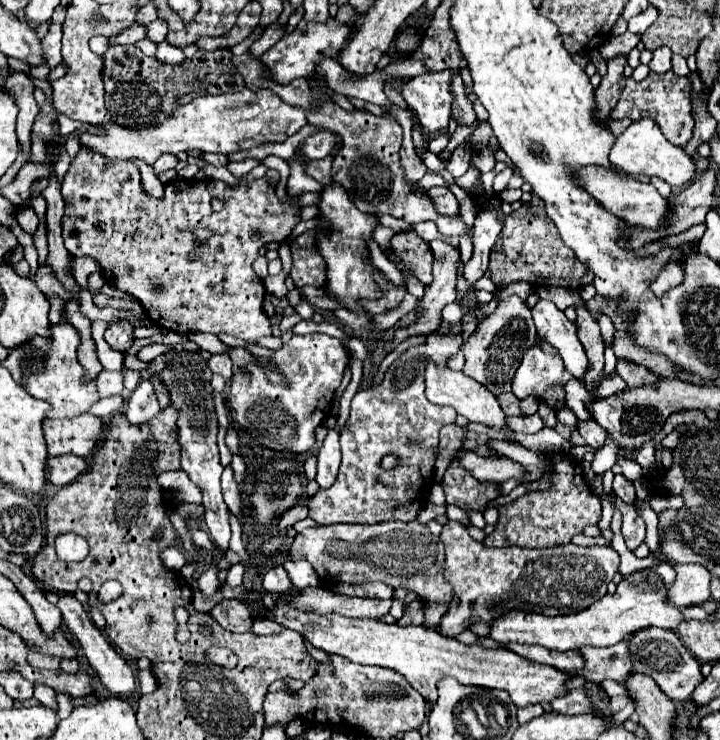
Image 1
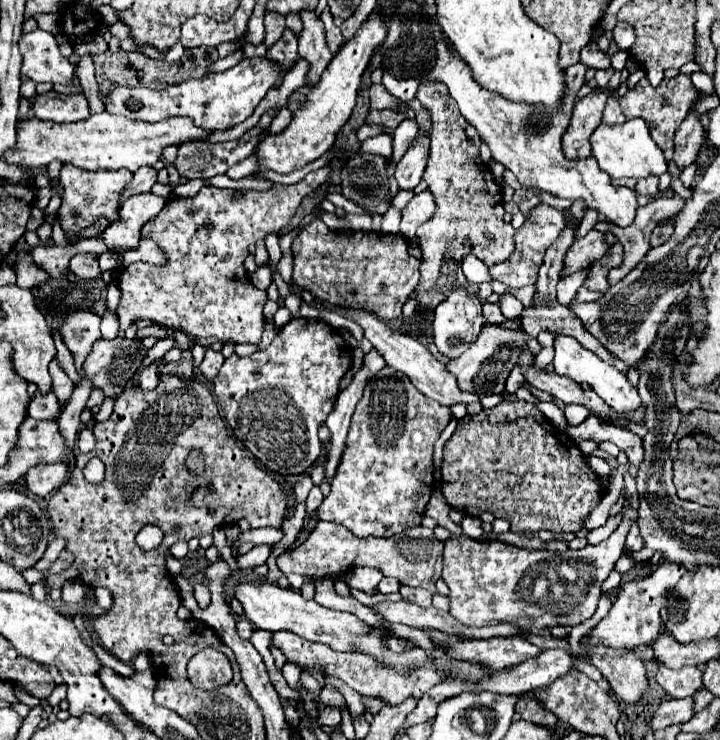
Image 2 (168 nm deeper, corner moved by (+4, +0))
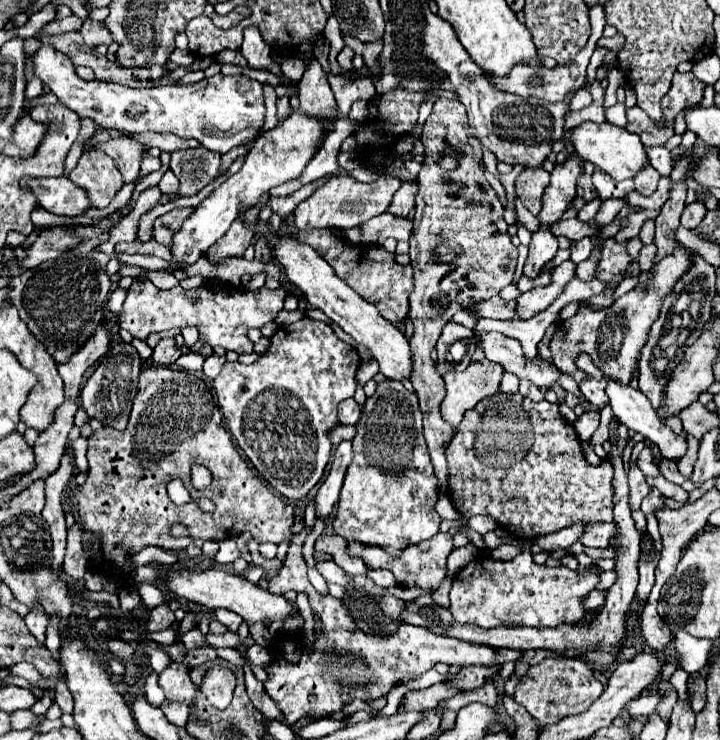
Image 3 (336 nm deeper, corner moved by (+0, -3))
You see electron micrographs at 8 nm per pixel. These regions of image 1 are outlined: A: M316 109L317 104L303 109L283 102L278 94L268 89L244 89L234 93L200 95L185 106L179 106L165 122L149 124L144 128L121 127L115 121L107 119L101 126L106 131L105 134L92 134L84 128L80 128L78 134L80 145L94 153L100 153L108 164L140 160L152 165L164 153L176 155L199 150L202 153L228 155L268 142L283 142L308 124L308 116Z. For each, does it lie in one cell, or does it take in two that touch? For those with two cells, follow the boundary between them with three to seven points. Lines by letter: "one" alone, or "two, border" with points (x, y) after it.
A: one

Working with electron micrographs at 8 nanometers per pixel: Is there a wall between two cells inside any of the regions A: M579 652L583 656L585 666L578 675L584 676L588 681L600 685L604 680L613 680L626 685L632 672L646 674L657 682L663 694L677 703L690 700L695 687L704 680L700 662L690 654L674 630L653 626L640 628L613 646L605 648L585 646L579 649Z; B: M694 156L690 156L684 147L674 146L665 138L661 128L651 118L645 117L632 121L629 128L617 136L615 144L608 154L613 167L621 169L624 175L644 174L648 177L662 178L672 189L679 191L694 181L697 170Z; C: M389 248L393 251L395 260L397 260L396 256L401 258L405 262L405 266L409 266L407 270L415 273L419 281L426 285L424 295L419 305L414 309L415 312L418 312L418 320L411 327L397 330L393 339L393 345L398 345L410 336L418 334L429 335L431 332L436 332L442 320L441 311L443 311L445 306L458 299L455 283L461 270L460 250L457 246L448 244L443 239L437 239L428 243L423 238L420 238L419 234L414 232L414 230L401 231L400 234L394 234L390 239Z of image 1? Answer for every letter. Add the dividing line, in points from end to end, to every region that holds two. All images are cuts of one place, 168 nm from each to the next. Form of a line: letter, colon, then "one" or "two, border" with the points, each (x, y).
A: two, border (632, 635), (627, 642), (632, 671)
B: one
C: two, border (429, 243), (428, 246), (431, 250), (433, 261), (431, 264), (432, 277), (427, 285)

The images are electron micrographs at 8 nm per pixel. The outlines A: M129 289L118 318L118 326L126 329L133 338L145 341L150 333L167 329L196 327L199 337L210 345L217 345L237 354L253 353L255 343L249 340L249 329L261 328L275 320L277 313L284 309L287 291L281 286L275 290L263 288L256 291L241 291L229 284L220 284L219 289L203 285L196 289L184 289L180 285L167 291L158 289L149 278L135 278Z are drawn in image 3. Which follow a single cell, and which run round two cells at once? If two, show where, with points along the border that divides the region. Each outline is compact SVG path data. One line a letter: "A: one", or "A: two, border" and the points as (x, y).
A: one

